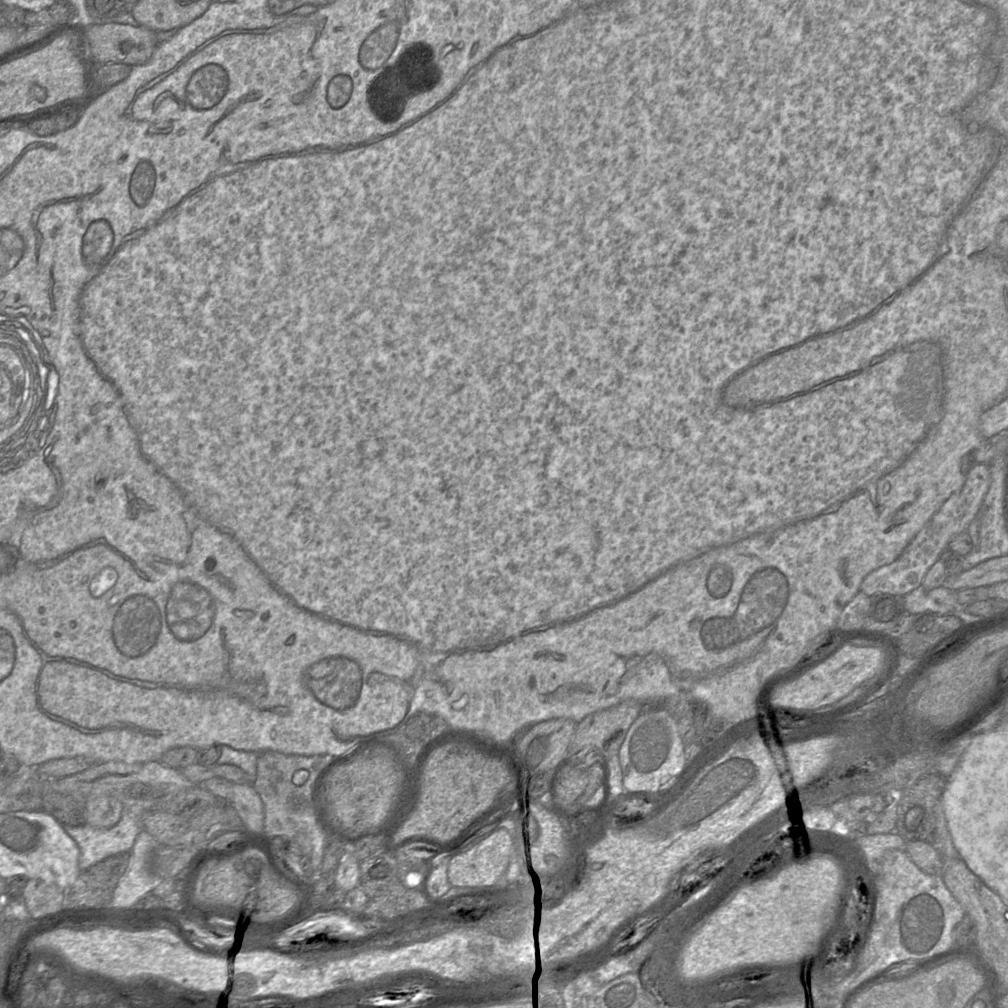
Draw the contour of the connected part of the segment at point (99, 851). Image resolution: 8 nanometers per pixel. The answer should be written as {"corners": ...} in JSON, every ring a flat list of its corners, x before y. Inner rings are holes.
{"corners":[[124,807,121,819,110,828,63,826,79,847,79,868,84,871,108,857,128,854,141,832,141,817,126,812]]}

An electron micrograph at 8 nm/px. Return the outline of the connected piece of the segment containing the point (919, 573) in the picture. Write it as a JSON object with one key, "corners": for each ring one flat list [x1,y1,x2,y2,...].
{"corners":[[974,463,967,472,963,487,943,503,895,561,875,569,863,579,860,592,870,597,878,594,905,596,918,588,931,566,939,558,946,556,948,544,952,538,967,530,980,509,990,481,988,464]]}

